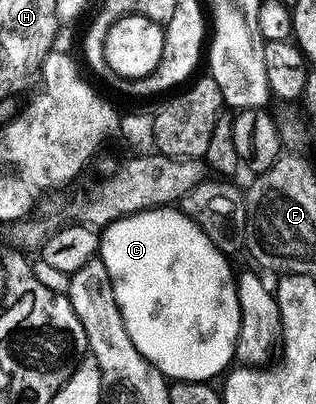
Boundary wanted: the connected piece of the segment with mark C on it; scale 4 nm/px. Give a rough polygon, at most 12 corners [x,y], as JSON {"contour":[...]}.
{"contour":[[178,208],[102,230],[133,347],[164,377],[232,364],[228,254]]}

